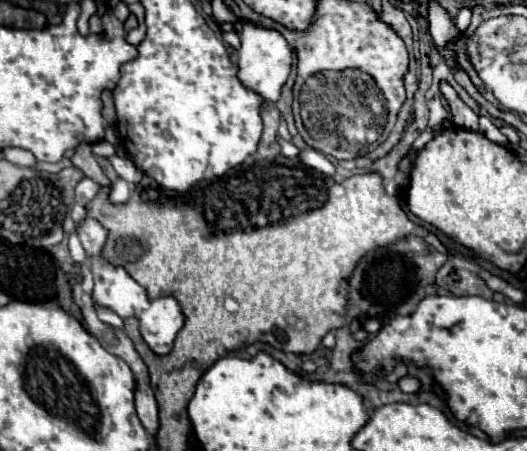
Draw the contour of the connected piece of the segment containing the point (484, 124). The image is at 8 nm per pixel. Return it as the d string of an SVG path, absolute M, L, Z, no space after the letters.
M481 115L479 116L479 132L482 132L488 140L492 140L496 144L502 144L502 146L508 144L508 138L504 134L500 134L500 130L494 126L489 118Z

